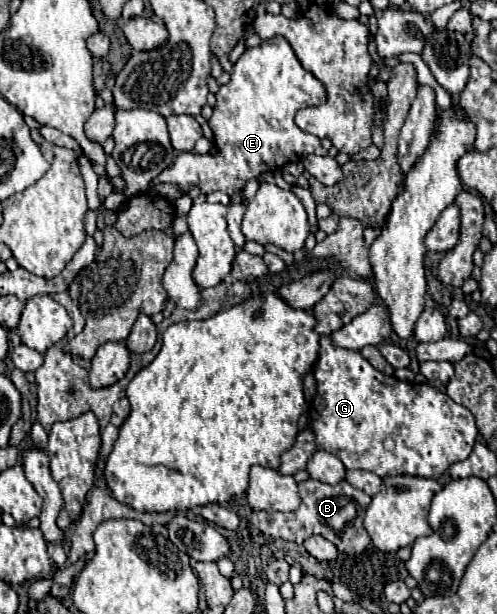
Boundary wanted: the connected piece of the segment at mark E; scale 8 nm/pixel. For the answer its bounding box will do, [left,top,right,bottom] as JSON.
[157,37,327,203]

